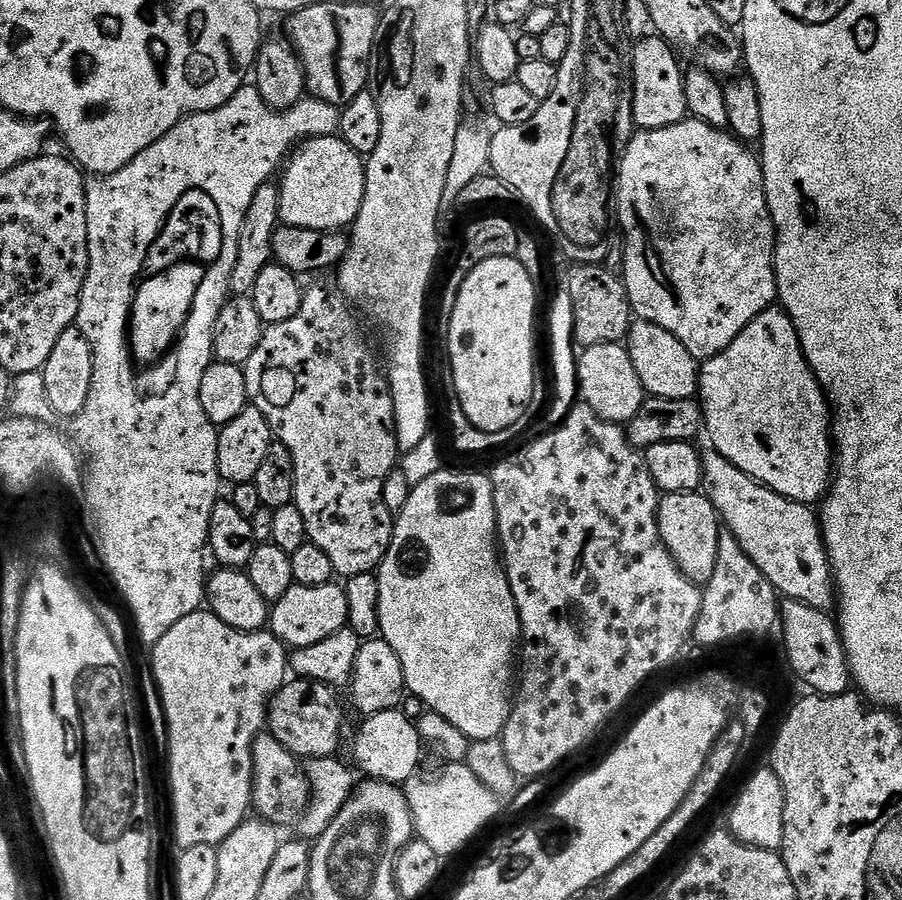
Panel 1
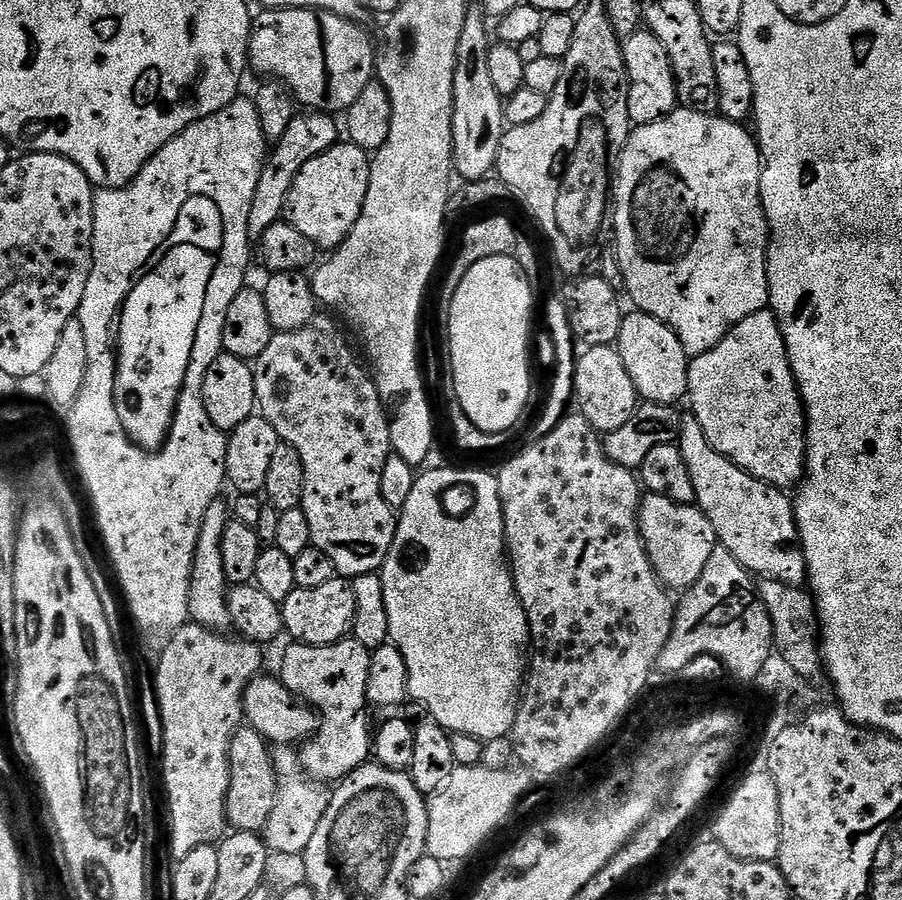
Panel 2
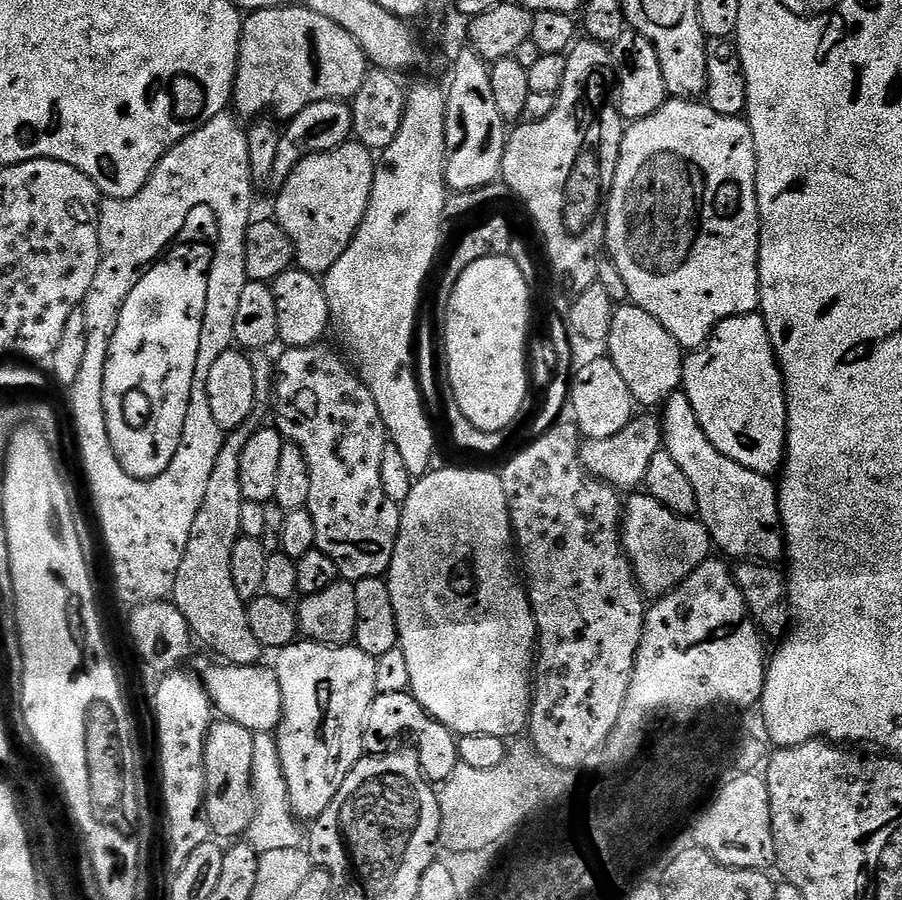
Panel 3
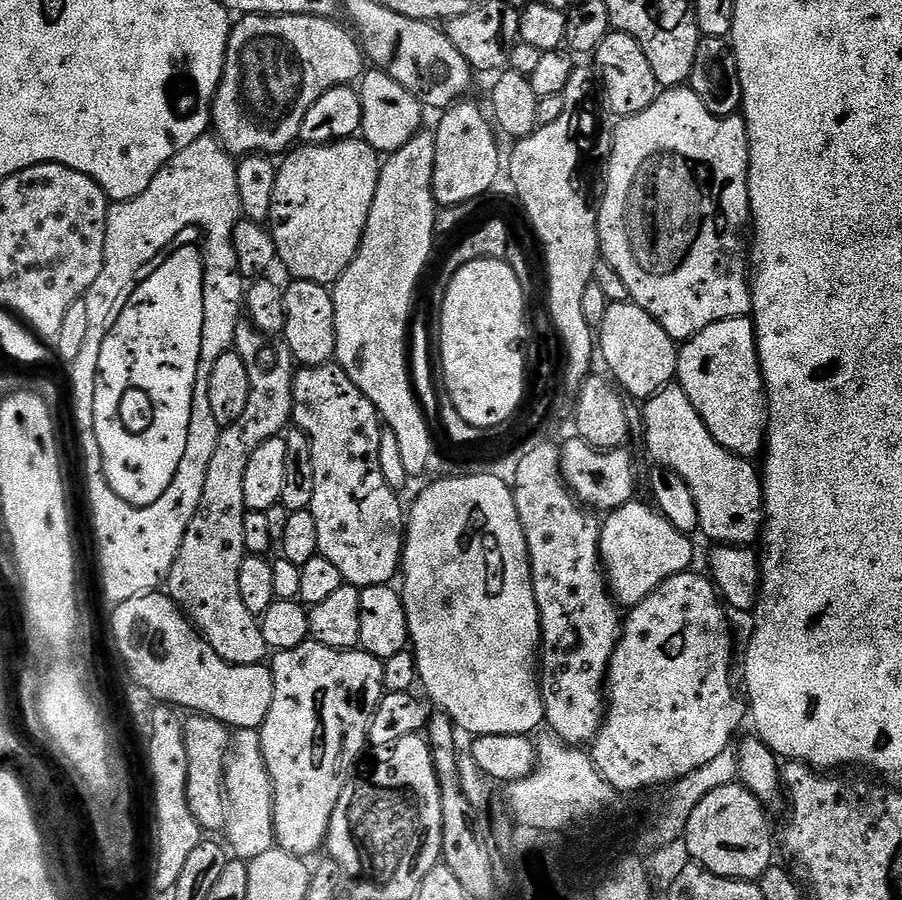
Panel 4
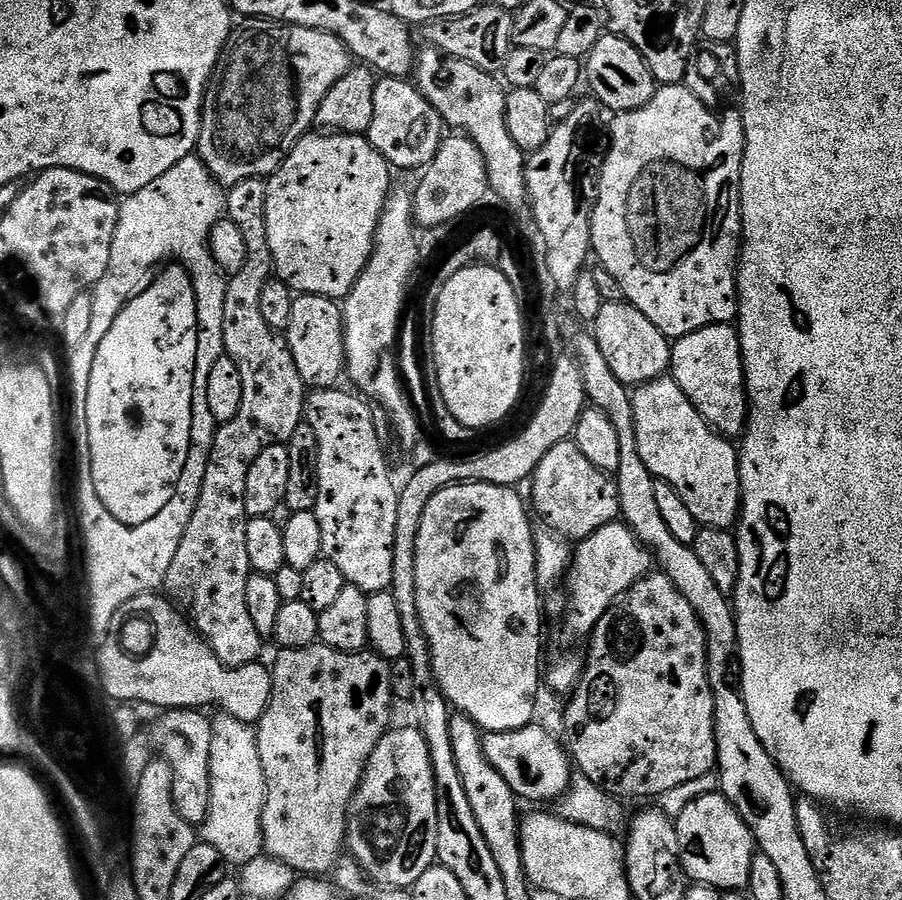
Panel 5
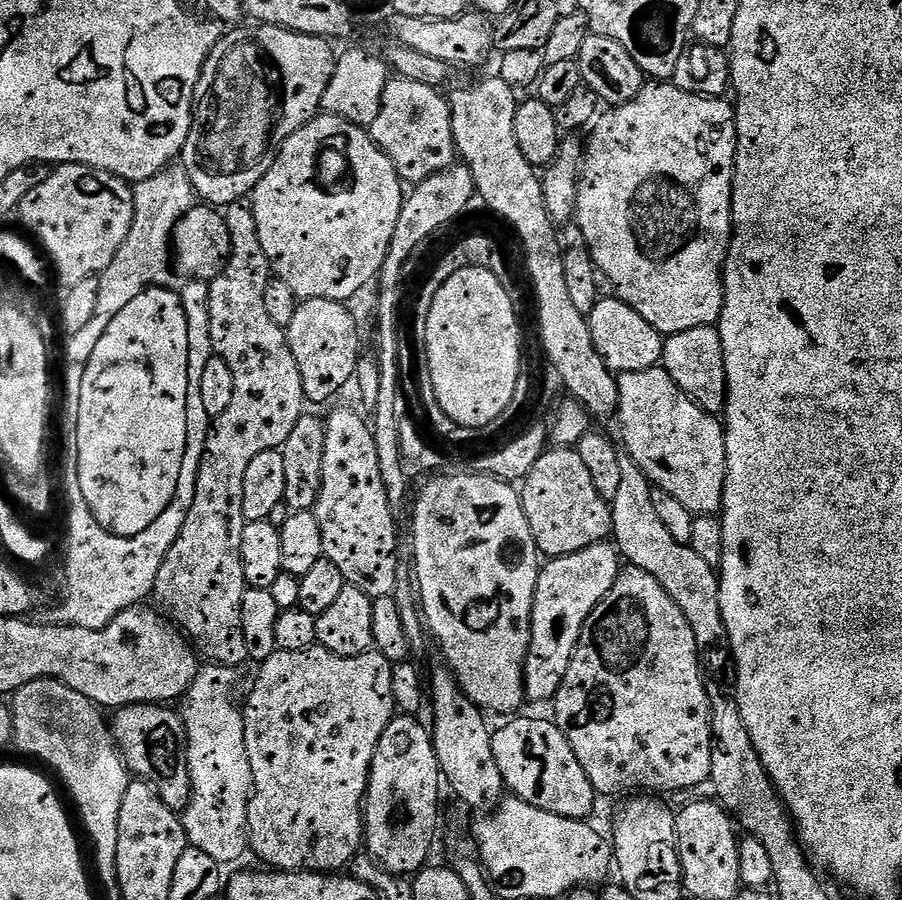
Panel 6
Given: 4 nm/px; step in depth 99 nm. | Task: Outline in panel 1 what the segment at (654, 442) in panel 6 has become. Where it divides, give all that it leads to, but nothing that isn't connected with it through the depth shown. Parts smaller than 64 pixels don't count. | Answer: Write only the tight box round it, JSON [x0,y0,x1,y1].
[702,450,838,612]

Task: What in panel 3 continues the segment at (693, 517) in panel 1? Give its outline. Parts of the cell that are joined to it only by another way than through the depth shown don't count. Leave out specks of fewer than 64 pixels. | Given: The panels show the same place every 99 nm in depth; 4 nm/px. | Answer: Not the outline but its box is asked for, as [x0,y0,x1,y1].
[620,494,713,598]

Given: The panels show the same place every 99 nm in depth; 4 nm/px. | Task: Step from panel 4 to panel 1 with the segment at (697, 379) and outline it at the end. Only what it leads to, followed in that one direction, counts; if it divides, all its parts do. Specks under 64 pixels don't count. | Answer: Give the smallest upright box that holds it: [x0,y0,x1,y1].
[698,306,834,506]

